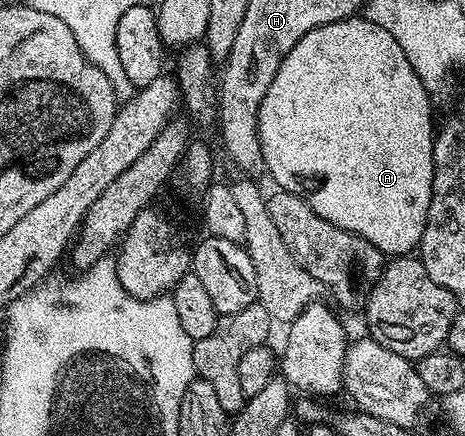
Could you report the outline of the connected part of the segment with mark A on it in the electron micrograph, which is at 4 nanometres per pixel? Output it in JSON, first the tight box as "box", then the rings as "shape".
{"box":[257,17,435,257],"shape":[[[350,17],[339,21],[331,21],[327,25],[319,25],[315,29],[311,29],[311,33],[307,33],[303,37],[303,41],[299,41],[299,45],[295,45],[295,49],[291,49],[291,53],[287,53],[287,57],[283,57],[283,65],[279,65],[279,73],[275,73],[275,81],[271,81],[271,89],[267,89],[267,97],[263,97],[263,105],[259,105],[257,132],[259,133],[259,141],[263,145],[263,161],[265,162],[268,178],[273,178],[280,190],[290,191],[299,197],[303,197],[303,201],[307,201],[307,205],[311,205],[311,209],[315,209],[315,213],[319,213],[319,217],[323,217],[323,221],[331,221],[331,225],[339,225],[339,229],[347,229],[351,234],[363,237],[371,245],[378,247],[382,255],[386,257],[408,256],[420,248],[423,229],[427,225],[427,213],[431,205],[431,193],[433,192],[433,141],[435,138],[432,102],[434,103],[434,100],[423,85],[423,81],[419,81],[419,73],[415,73],[415,69],[411,69],[411,61],[407,61],[407,53],[403,53],[403,49],[399,49],[399,41],[395,41],[395,37],[391,37],[391,33],[387,33],[387,29],[379,29],[379,25],[375,25],[370,19],[364,17]]]}

